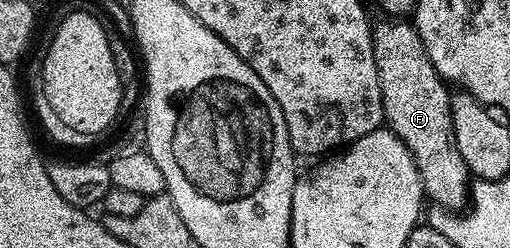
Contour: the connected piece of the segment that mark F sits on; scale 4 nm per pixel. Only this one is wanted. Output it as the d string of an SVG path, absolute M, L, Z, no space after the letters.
M382 19L373 26L372 55L376 59L376 71L380 79L380 95L382 96L382 115L385 124L393 131L394 136L402 140L408 147L410 160L416 163L420 171L420 189L434 200L439 209L462 211L467 208L472 188L472 174L460 155L460 147L456 147L454 120L452 119L452 96L447 82L436 71L436 67L428 59L424 51L424 43L420 43L420 35L413 24L406 19Z

